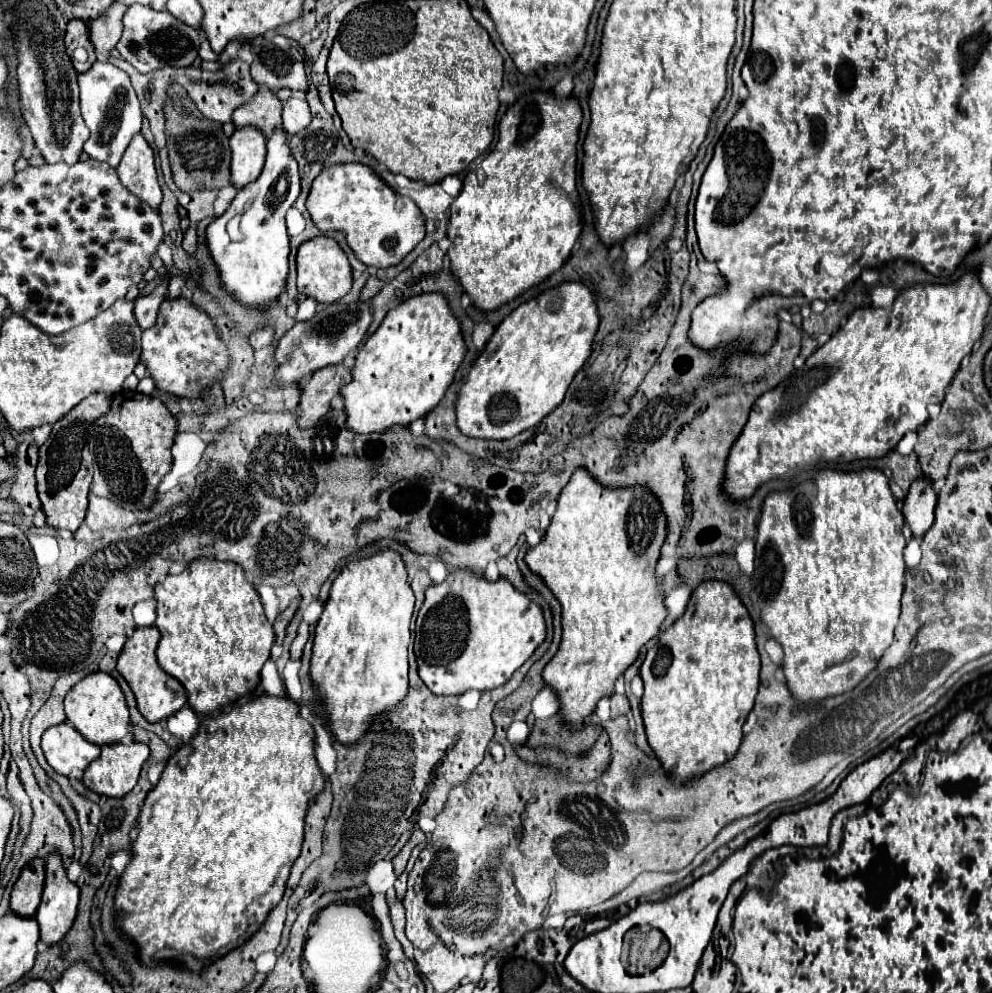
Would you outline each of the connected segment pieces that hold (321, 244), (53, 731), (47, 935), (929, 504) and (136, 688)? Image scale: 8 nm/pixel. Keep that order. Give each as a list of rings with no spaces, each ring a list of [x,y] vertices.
[[[316,237],[298,247],[296,255],[296,269],[298,269],[298,291],[306,297],[316,299],[318,303],[334,303],[342,299],[352,287],[352,267],[346,259],[346,253],[340,245],[330,237]]]
[[[68,721],[46,729],[42,751],[48,765],[60,775],[70,775],[72,769],[84,771],[100,755],[100,747],[86,741]]]
[[[50,855],[46,859],[46,885],[42,903],[36,911],[36,921],[40,927],[40,941],[46,945],[56,945],[70,931],[76,919],[80,889],[66,877],[60,855]]]
[[[926,477],[916,479],[902,503],[904,521],[914,537],[924,537],[924,533],[932,527],[934,507],[936,507],[936,493],[932,489],[932,483]]]
[[[156,625],[136,627],[134,635],[128,637],[128,641],[126,641],[126,645],[124,645],[124,649],[118,657],[118,665],[116,665],[118,673],[126,679],[126,683],[130,685],[130,689],[136,695],[138,711],[150,723],[166,719],[166,717],[174,715],[178,709],[182,709],[186,705],[186,693],[184,693],[184,687],[180,685],[180,681],[170,677],[166,671],[162,671],[158,661],[156,661],[158,641],[160,641],[160,631],[158,631]]]

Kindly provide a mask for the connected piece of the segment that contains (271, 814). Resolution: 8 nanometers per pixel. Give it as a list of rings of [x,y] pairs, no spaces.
[[[260,695],[252,701],[246,701],[242,705],[234,705],[230,711],[218,711],[214,715],[208,715],[202,719],[196,735],[190,743],[182,745],[168,761],[160,775],[160,781],[152,787],[148,793],[144,807],[138,815],[136,827],[138,837],[132,841],[132,857],[126,865],[124,873],[118,881],[118,891],[114,895],[114,909],[118,913],[118,927],[120,933],[134,941],[138,947],[138,959],[146,967],[156,967],[158,963],[174,963],[180,969],[202,973],[208,965],[218,961],[228,953],[228,949],[236,949],[242,943],[246,943],[266,921],[268,913],[278,905],[278,901],[284,895],[284,887],[290,875],[290,867],[294,859],[298,857],[298,851],[302,847],[302,833],[304,833],[304,817],[306,807],[310,799],[324,787],[324,775],[316,763],[314,757],[314,729],[312,725],[300,717],[300,707],[292,703],[288,697],[268,697]]]

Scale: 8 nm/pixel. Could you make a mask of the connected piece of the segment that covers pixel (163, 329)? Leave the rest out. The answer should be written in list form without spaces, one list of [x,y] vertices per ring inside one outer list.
[[[176,297],[162,301],[156,325],[142,333],[142,353],[138,363],[150,371],[156,389],[176,397],[200,399],[206,387],[222,383],[230,357],[228,347],[218,337],[210,315],[188,299]]]

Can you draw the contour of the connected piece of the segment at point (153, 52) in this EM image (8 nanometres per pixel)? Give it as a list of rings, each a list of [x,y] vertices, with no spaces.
[[[130,5],[124,15],[124,33],[116,45],[122,59],[134,65],[140,73],[150,73],[162,67],[188,67],[198,57],[200,33],[186,23],[174,19],[168,11],[154,11],[146,5]]]

